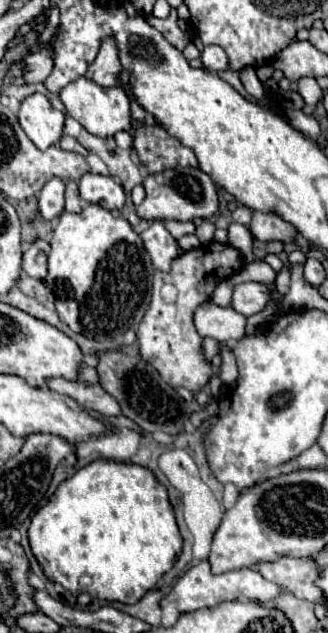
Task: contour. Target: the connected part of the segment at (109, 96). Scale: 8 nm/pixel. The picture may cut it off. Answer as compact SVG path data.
M79 76L77 80L69 82L61 92L59 98L67 110L69 116L73 116L75 120L81 122L81 126L85 130L89 130L95 136L113 136L119 130L131 130L131 112L129 112L129 98L125 94L125 90L121 86L109 86L103 88L99 84L95 84L93 80Z

